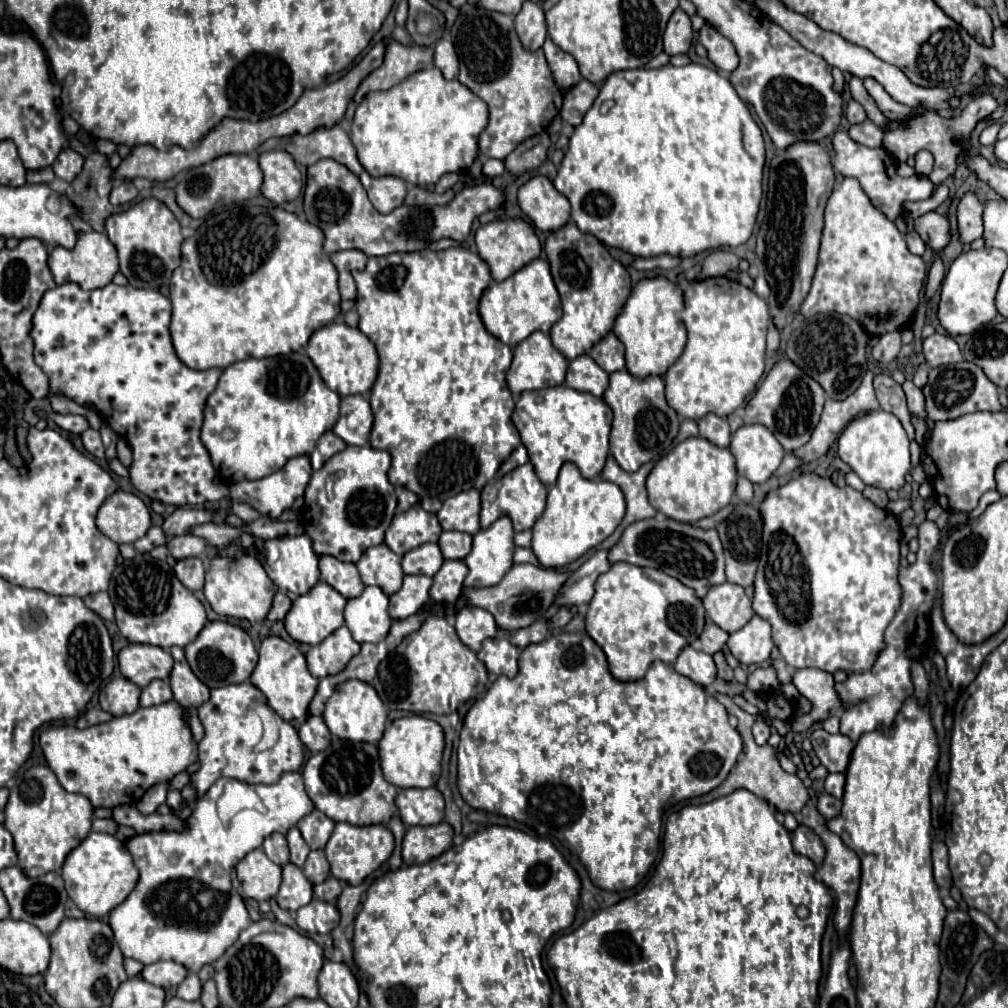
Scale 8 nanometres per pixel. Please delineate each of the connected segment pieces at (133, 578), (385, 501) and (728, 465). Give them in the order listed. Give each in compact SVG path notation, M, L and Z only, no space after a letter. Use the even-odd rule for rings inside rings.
M135 554L133 560L123 560L113 576L107 594L115 608L119 632L137 644L153 644L169 650L171 646L187 646L207 624L203 604L175 576L167 562L151 558L151 554Z
M347 446L343 452L331 456L321 470L313 472L305 490L301 522L313 540L317 556L329 554L341 562L357 562L369 546L383 542L397 506L395 488L387 480L389 466L389 452L375 450L371 446ZM329 474L335 476L334 481L327 479ZM327 484L332 491L329 496Z
M697 436L679 442L665 454L647 476L647 494L651 506L677 522L699 522L725 508L735 494L737 470L729 448L719 448Z

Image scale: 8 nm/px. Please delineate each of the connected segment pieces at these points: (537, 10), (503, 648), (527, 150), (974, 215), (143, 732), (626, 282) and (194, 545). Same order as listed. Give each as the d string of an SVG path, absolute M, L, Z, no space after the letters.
M525 2L519 14L515 16L515 30L521 40L521 44L535 52L543 46L547 38L547 24L545 24L545 12L535 2Z
M487 638L481 646L481 650L477 652L479 660L487 666L489 672L501 676L515 676L517 674L517 660L519 660L519 648L513 646L509 640L505 638Z
M543 132L539 136L531 136L527 140L523 140L507 158L505 158L505 166L513 176L519 176L527 170L539 168L541 162L547 158L547 148L549 148L551 140L549 134Z
M971 192L963 194L957 202L957 228L959 228L959 240L963 244L969 244L983 234L983 224L981 224L981 214L983 206L979 198Z
M169 700L167 704L151 708L137 708L133 714L117 716L109 722L95 724L83 730L77 726L49 726L39 734L39 748L47 766L55 772L61 788L67 792L83 794L85 798L89 798L93 808L135 804L153 784L171 780L175 774L187 770L197 762L197 742L193 740L189 724L183 716L183 708L179 708L177 700Z
M567 222L563 228L547 236L545 254L563 308L563 316L553 324L549 336L555 348L559 348L567 360L573 360L575 356L587 354L611 332L615 318L631 292L631 276L595 236L579 232L573 222Z
M183 534L183 536L171 538L167 548L175 560L183 560L183 558L191 558L191 556L201 556L207 550L207 542L199 536Z

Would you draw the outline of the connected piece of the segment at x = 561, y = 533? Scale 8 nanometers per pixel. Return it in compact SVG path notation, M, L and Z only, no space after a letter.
M565 462L559 470L557 482L549 488L547 508L543 516L533 526L533 550L537 550L537 560L543 568L561 568L587 550L601 544L613 530L621 524L625 516L625 498L617 484L607 480L587 480L579 474L579 468Z

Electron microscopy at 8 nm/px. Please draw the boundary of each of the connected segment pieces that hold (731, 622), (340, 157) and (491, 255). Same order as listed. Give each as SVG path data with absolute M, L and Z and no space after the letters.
M731 582L711 586L703 598L703 606L707 616L729 634L745 626L755 614L745 590Z
M335 124L333 128L317 128L307 136L295 134L287 138L271 138L261 144L257 152L261 154L269 150L287 150L295 158L295 162L303 166L311 166L321 158L331 158L347 166L353 174L363 172L363 166L359 164L355 154L355 146L341 124Z
M505 218L481 224L475 230L475 248L477 254L487 262L493 280L505 280L507 276L511 276L511 272L517 272L519 268L523 268L523 264L529 264L531 260L535 260L535 256L541 254L541 244L535 236L535 230L521 218Z

